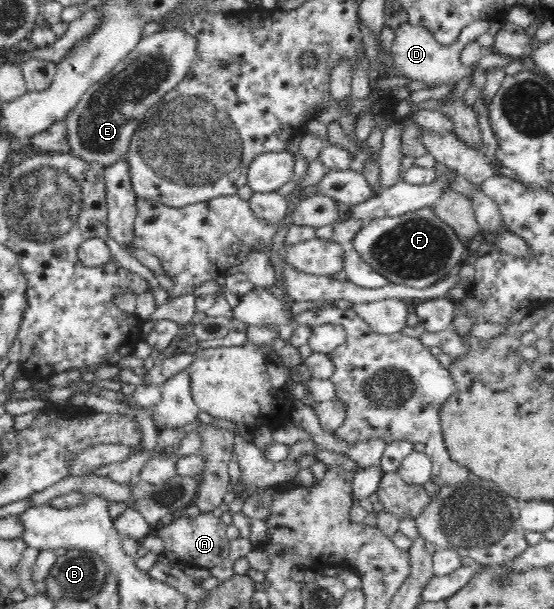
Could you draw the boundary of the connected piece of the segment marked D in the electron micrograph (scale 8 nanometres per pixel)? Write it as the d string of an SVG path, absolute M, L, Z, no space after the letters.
M489 19L475 20L466 26L457 37L457 40L449 46L439 43L435 36L422 26L413 26L411 23L400 24L395 29L395 43L392 47L392 58L395 62L397 73L411 80L419 80L425 84L425 88L439 88L443 84L458 83L472 71L461 64L461 52L469 44L477 40L481 34L489 30Z

